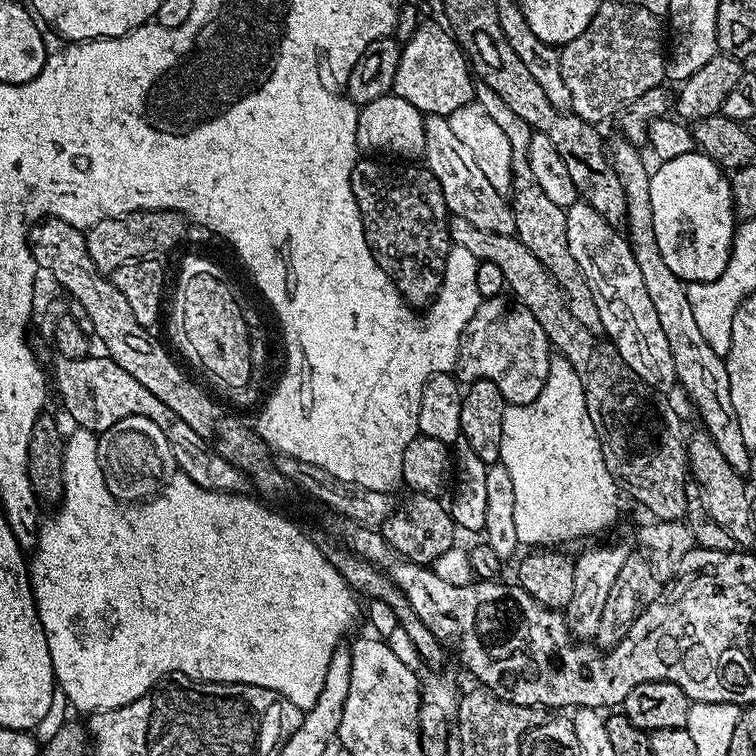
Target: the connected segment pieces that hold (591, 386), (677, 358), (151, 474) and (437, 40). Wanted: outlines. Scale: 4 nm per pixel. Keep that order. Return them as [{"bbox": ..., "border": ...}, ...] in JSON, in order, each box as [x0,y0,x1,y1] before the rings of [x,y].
[{"bbox":[448,216,690,520],"border":[[[452,216],[448,222],[448,233],[452,239],[453,245],[461,252],[469,252],[474,254],[477,262],[483,262],[485,265],[493,264],[498,271],[504,275],[504,280],[508,283],[507,291],[521,304],[526,306],[526,310],[530,310],[530,314],[534,314],[534,318],[538,318],[538,326],[542,326],[542,330],[546,330],[546,338],[549,344],[559,355],[564,356],[570,362],[570,366],[574,366],[574,374],[578,374],[578,382],[582,382],[582,390],[586,394],[586,410],[590,410],[590,422],[594,422],[596,433],[600,439],[602,446],[602,454],[606,462],[606,470],[610,470],[610,474],[616,479],[617,485],[621,489],[624,488],[628,492],[632,492],[632,496],[649,512],[649,517],[656,520],[684,520],[684,511],[686,510],[686,483],[690,478],[690,469],[688,466],[688,446],[686,443],[686,431],[684,432],[684,424],[680,421],[678,413],[672,409],[672,404],[667,400],[663,391],[651,388],[646,382],[642,382],[642,378],[638,378],[634,374],[634,370],[630,370],[630,366],[626,366],[626,362],[622,358],[622,354],[618,354],[618,350],[612,345],[611,340],[601,338],[597,333],[586,330],[586,326],[582,326],[582,322],[578,322],[578,318],[574,318],[574,314],[570,314],[570,310],[566,306],[566,298],[564,292],[558,286],[558,282],[554,282],[554,278],[550,274],[550,270],[546,270],[546,266],[542,266],[542,262],[538,262],[538,258],[534,258],[534,254],[530,254],[530,250],[526,250],[526,246],[518,239],[515,234],[507,236],[506,234],[490,234],[490,230],[478,230],[478,226],[474,226],[470,222],[466,222],[466,218],[458,218]]]},{"bbox":[607,138,753,473],"border":[[[617,138],[607,145],[609,160],[614,166],[614,174],[618,174],[618,182],[622,182],[622,190],[626,190],[626,239],[632,246],[632,253],[638,262],[638,270],[642,270],[642,282],[646,286],[646,294],[658,314],[658,322],[666,333],[666,342],[670,346],[670,354],[674,354],[674,370],[679,387],[684,387],[686,395],[692,399],[696,412],[700,415],[703,431],[722,450],[722,458],[730,462],[735,472],[747,473],[753,458],[738,428],[737,415],[730,404],[729,379],[726,376],[724,357],[714,354],[706,338],[698,331],[698,321],[694,319],[694,310],[690,307],[688,284],[666,266],[662,258],[662,250],[658,250],[658,242],[654,238],[654,210],[650,206],[650,168],[644,165],[640,157],[641,149],[625,138]]]},{"bbox":[98,416,178,498],"border":[[[141,416],[122,418],[122,422],[114,422],[110,430],[99,433],[98,462],[108,489],[117,498],[144,498],[159,493],[168,479],[178,472],[174,450],[170,450],[170,442],[166,442],[162,426]]]},{"bbox":[392,21,476,117],"border":[[[419,21],[412,38],[403,43],[392,92],[405,98],[424,115],[448,117],[459,107],[473,103],[476,82],[471,65],[455,36],[441,21],[438,22]]]}]

